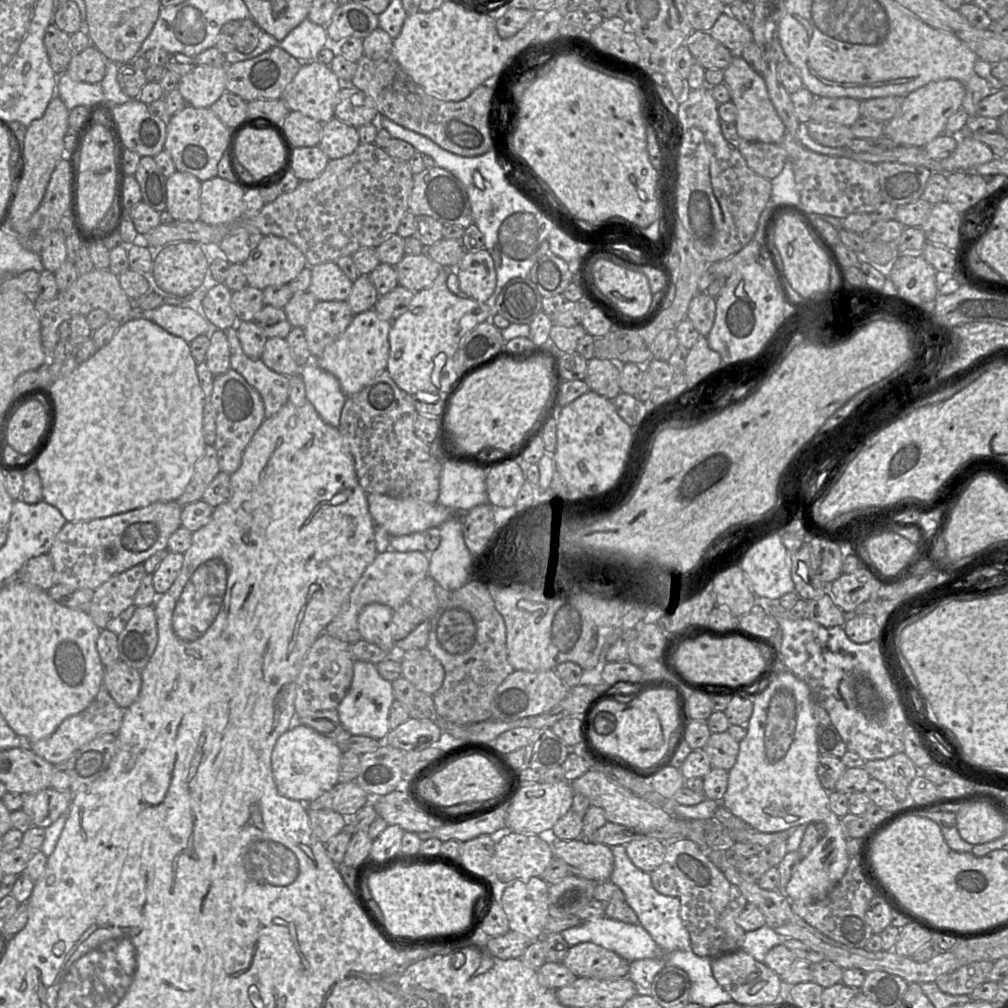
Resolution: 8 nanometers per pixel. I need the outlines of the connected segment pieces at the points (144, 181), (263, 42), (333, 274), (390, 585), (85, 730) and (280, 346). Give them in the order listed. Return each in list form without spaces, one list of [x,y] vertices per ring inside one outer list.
[[[142,156],[134,173],[142,195],[142,201],[157,212],[166,209],[167,177],[152,156]]]
[[[308,18],[295,27],[283,40],[277,40],[265,31],[260,32],[257,47],[248,54],[237,49],[225,55],[227,64],[252,59],[272,47],[280,47],[302,62],[319,61],[318,54],[327,40],[326,27],[318,25]]]
[[[326,262],[311,268],[308,291],[318,301],[347,301],[353,282],[336,262]]]
[[[392,549],[378,553],[373,563],[366,567],[352,589],[339,614],[326,627],[325,633],[348,644],[361,640],[358,616],[362,608],[371,603],[380,603],[395,610],[408,601],[414,587],[429,573],[429,553],[420,551],[398,552]]]
[[[102,687],[93,702],[81,713],[66,718],[53,734],[42,740],[26,743],[30,749],[53,765],[64,764],[79,748],[100,734],[117,734],[121,727],[124,710],[120,708],[108,691]]]
[[[269,338],[265,344],[261,360],[269,369],[289,378],[299,375],[302,368],[295,361],[286,338]]]

